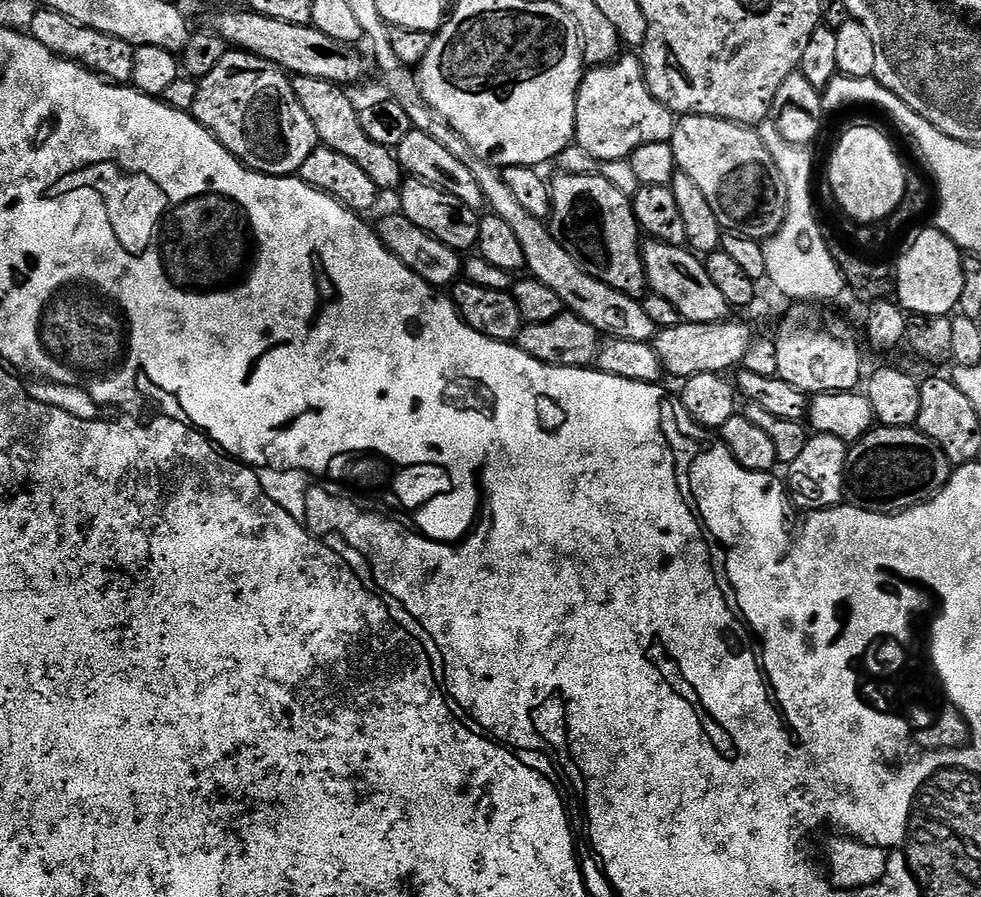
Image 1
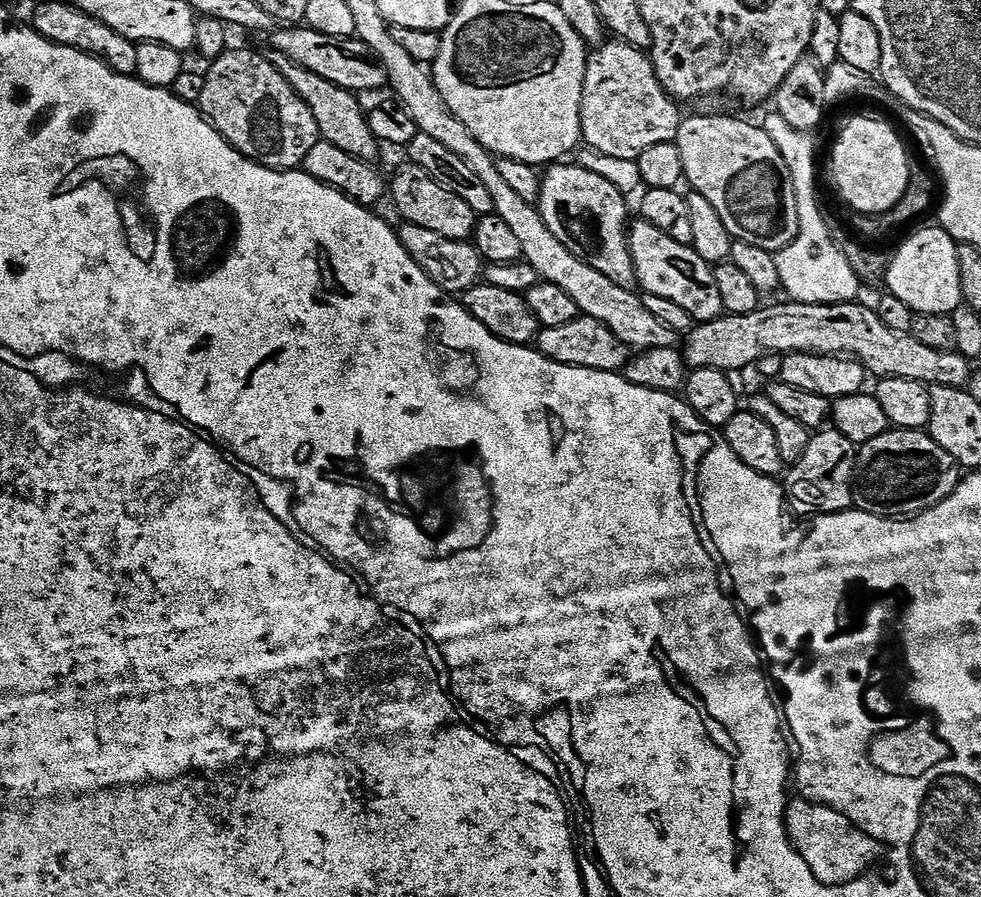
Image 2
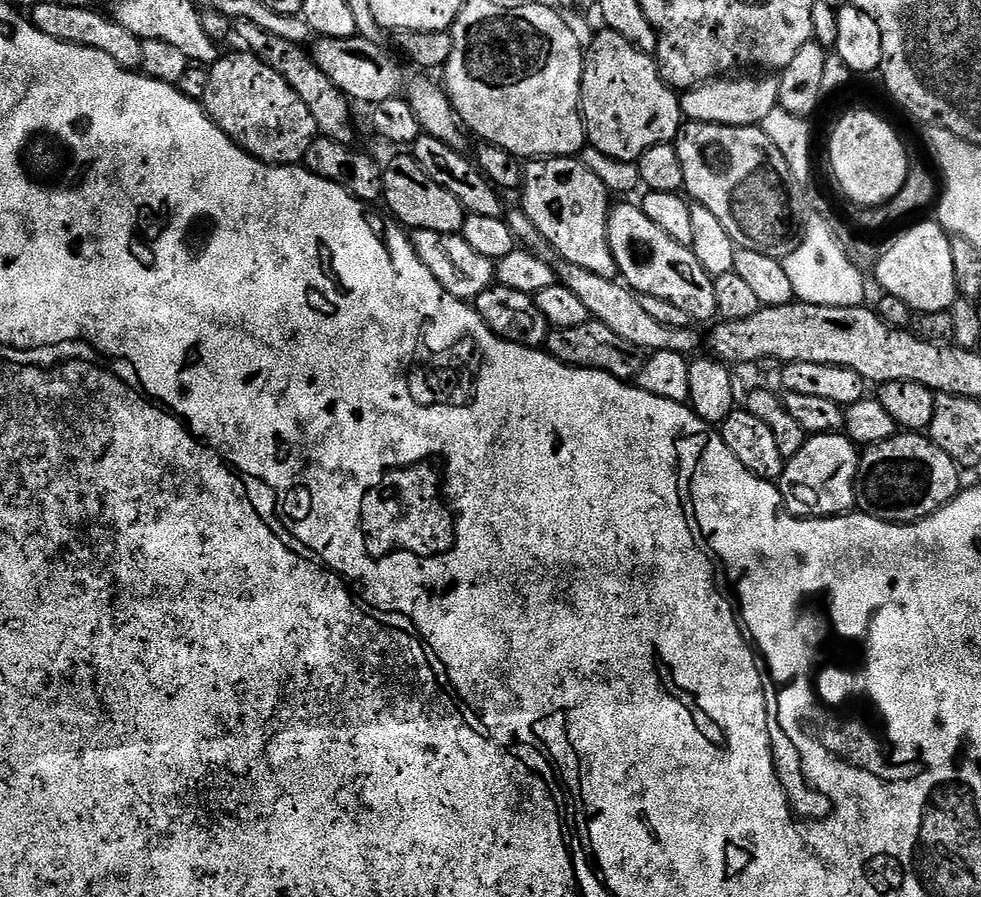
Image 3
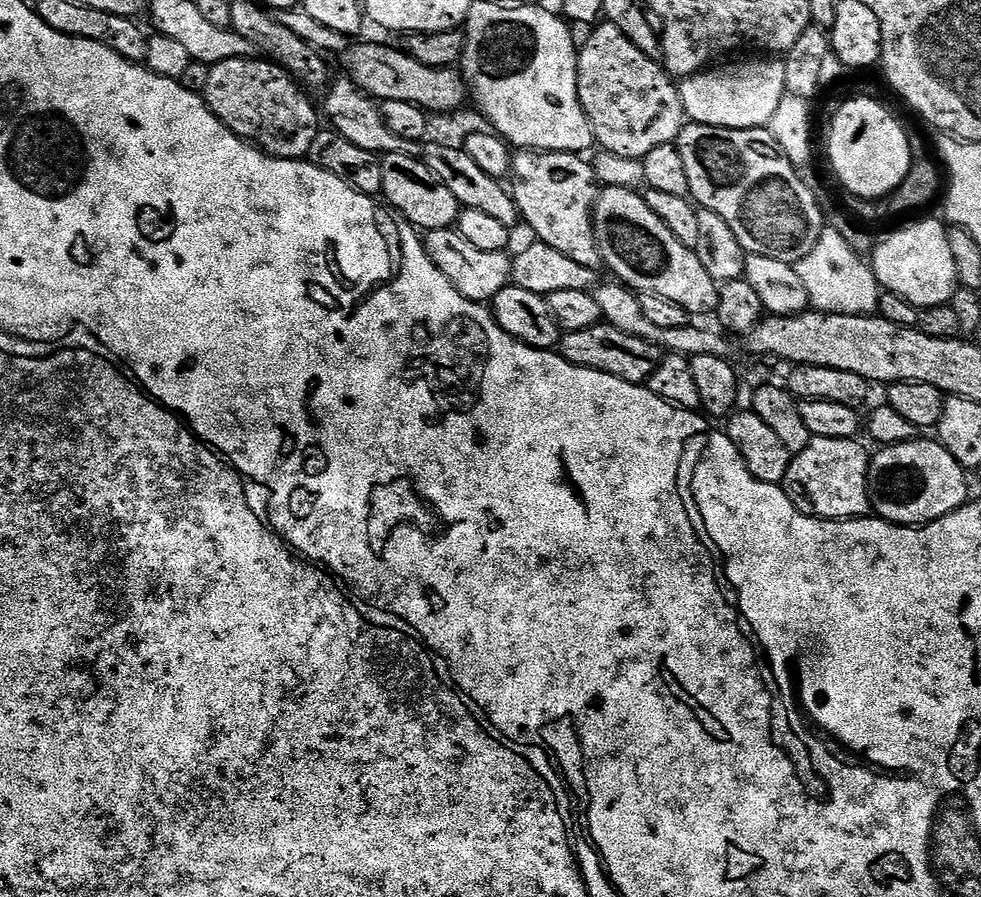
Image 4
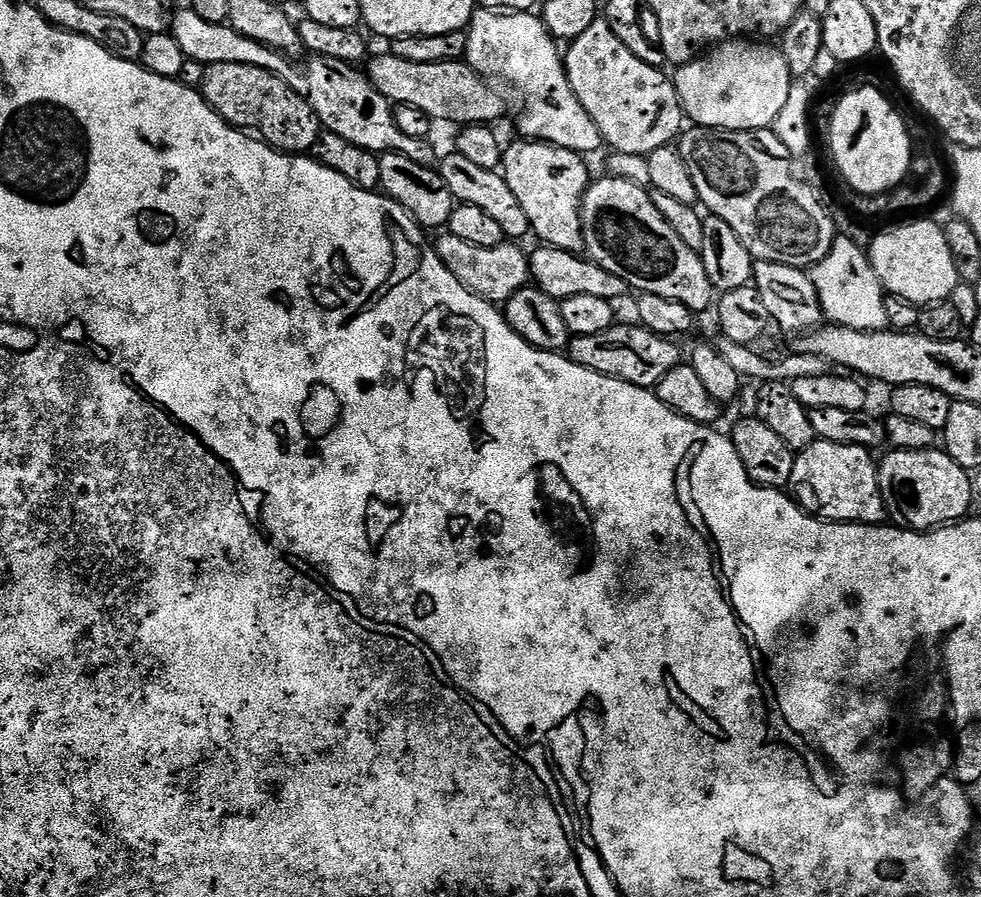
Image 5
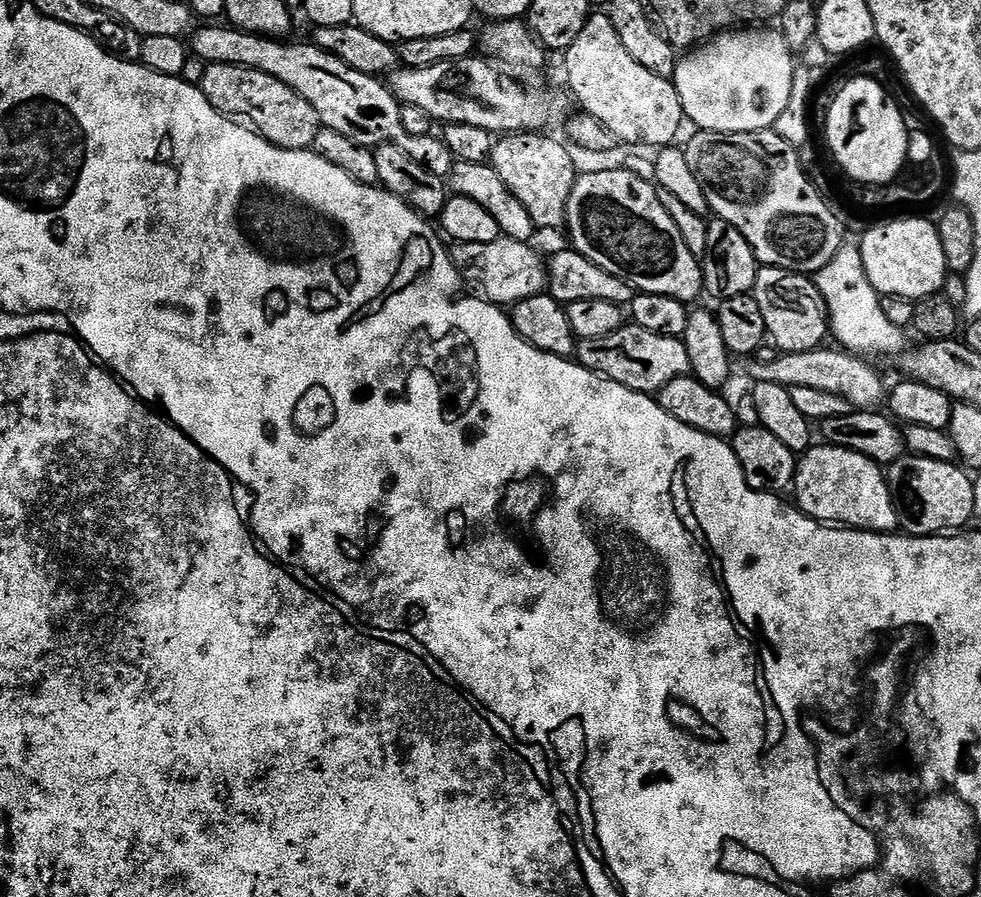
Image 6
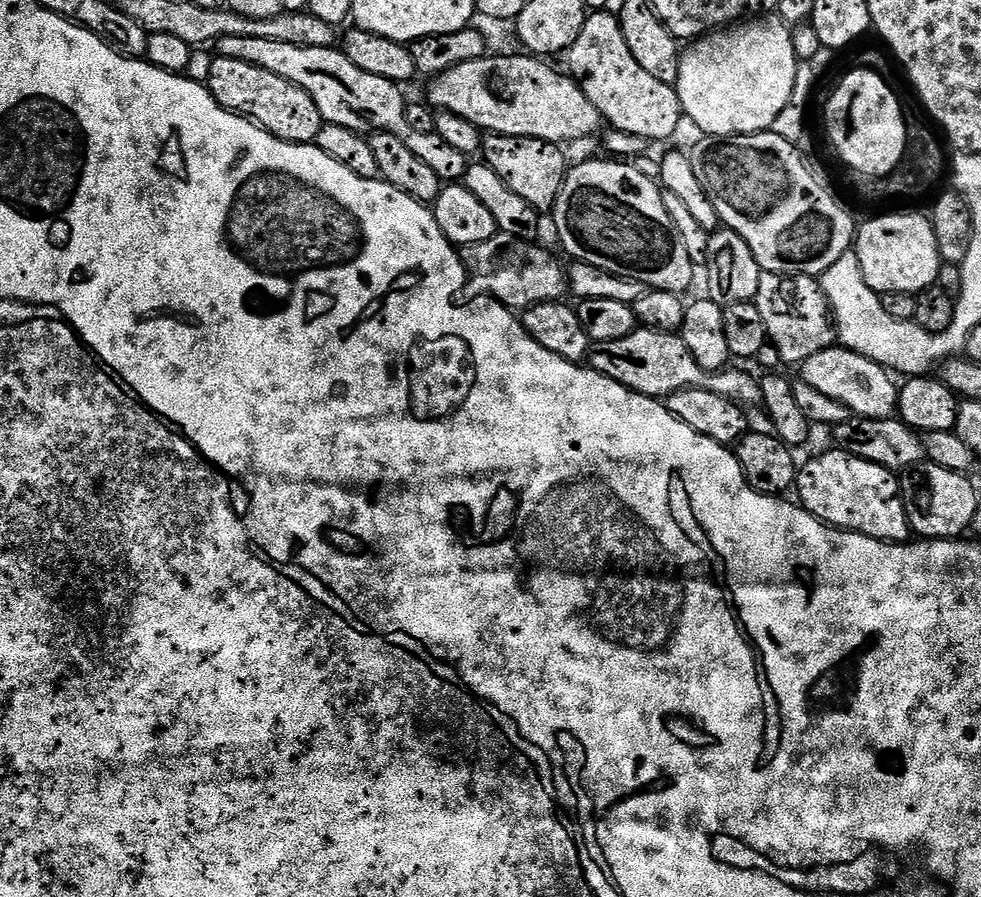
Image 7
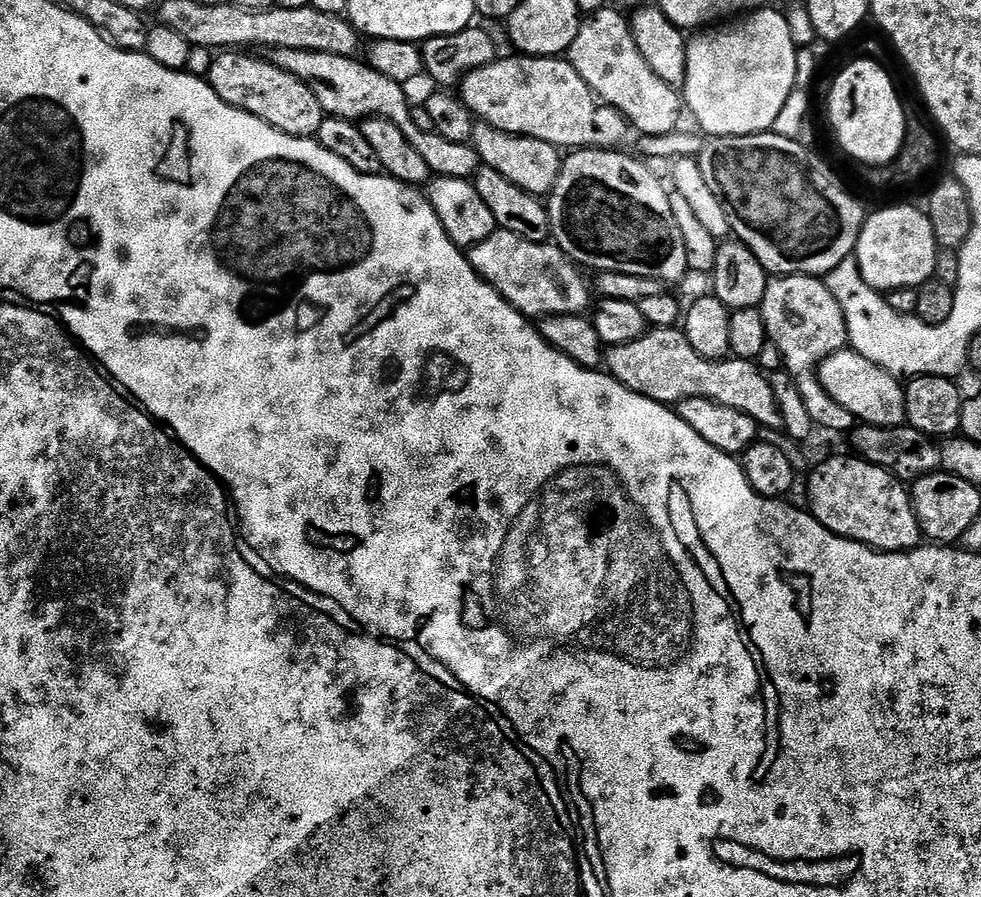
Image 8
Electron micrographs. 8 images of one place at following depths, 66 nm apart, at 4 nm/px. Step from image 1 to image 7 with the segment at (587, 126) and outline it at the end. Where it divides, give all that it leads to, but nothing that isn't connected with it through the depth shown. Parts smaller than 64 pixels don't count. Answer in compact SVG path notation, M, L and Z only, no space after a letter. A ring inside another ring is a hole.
M596 10L586 18L578 42L574 42L566 53L567 71L582 94L594 102L601 121L608 123L609 120L615 131L638 134L638 138L646 138L649 142L668 140L682 121L676 89L642 70L639 55L626 42L626 34L622 34L619 15L612 13L611 16L610 13Z

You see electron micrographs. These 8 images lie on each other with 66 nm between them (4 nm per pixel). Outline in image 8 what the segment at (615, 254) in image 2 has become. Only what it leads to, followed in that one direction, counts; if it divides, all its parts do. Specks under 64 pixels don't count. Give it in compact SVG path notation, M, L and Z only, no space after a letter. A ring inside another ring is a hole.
M477 122L470 143L480 156L480 163L483 167L498 170L502 178L510 178L514 186L526 190L532 196L547 197L554 182L558 182L562 152L550 142L542 142L538 138L529 136L515 136L489 124Z

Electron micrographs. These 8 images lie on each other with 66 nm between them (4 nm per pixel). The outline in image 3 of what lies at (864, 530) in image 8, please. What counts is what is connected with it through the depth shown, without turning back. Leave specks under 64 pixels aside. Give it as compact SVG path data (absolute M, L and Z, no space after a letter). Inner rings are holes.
M840 432L809 435L802 450L786 461L784 473L778 481L785 509L801 518L827 518L851 513L857 507L856 472L860 468L860 457L857 445L847 435Z

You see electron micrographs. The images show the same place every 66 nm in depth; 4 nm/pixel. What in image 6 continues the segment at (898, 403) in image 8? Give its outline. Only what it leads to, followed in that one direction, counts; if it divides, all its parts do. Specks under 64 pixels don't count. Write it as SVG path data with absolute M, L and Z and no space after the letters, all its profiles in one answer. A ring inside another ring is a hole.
M821 346L805 352L786 352L771 363L752 358L747 361L748 372L755 382L778 382L790 389L806 386L810 390L818 390L831 396L845 396L856 410L872 410L883 405L886 400L886 384L884 388L883 378L864 361L867 359L836 346L828 347Z

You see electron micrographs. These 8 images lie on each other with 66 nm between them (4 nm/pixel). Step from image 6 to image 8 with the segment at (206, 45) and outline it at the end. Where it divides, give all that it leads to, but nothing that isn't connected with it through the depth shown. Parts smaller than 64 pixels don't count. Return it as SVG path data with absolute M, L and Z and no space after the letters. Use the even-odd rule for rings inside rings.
M285 48L267 49L266 59L274 66L278 66L278 70L286 70L286 74L294 74L294 78L306 82L306 86L314 90L314 98L318 98L322 110L329 116L337 116L353 122L363 122L374 116L380 116L383 120L394 122L394 126L398 126L398 130L406 134L410 146L418 150L426 166L430 166L433 177L445 176L446 178L472 180L477 170L482 167L480 156L471 143L449 142L437 132L418 130L418 126L414 126L412 117L413 105L408 104L408 96L404 93L406 92L405 85L386 77L385 74L380 74L367 62L359 64L359 59L351 56L322 54L306 50L286 50Z

